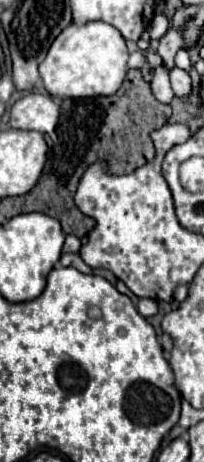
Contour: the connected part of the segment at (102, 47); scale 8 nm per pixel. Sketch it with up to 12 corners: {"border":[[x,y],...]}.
{"border":[[107,22],[69,24],[39,64],[59,98],[111,96],[127,44]]}

